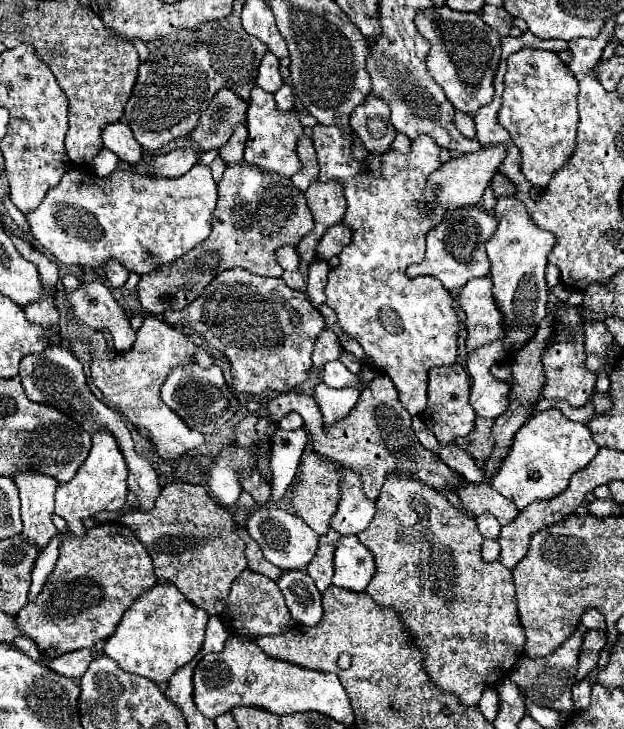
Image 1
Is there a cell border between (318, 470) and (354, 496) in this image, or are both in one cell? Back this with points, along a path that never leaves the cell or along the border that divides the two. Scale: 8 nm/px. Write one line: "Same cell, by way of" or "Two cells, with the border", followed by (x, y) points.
Two cells, with the border (319, 456), (321, 460), (332, 464), (340, 476), (340, 500), (336, 512), (330, 517), (329, 524), (331, 528)

